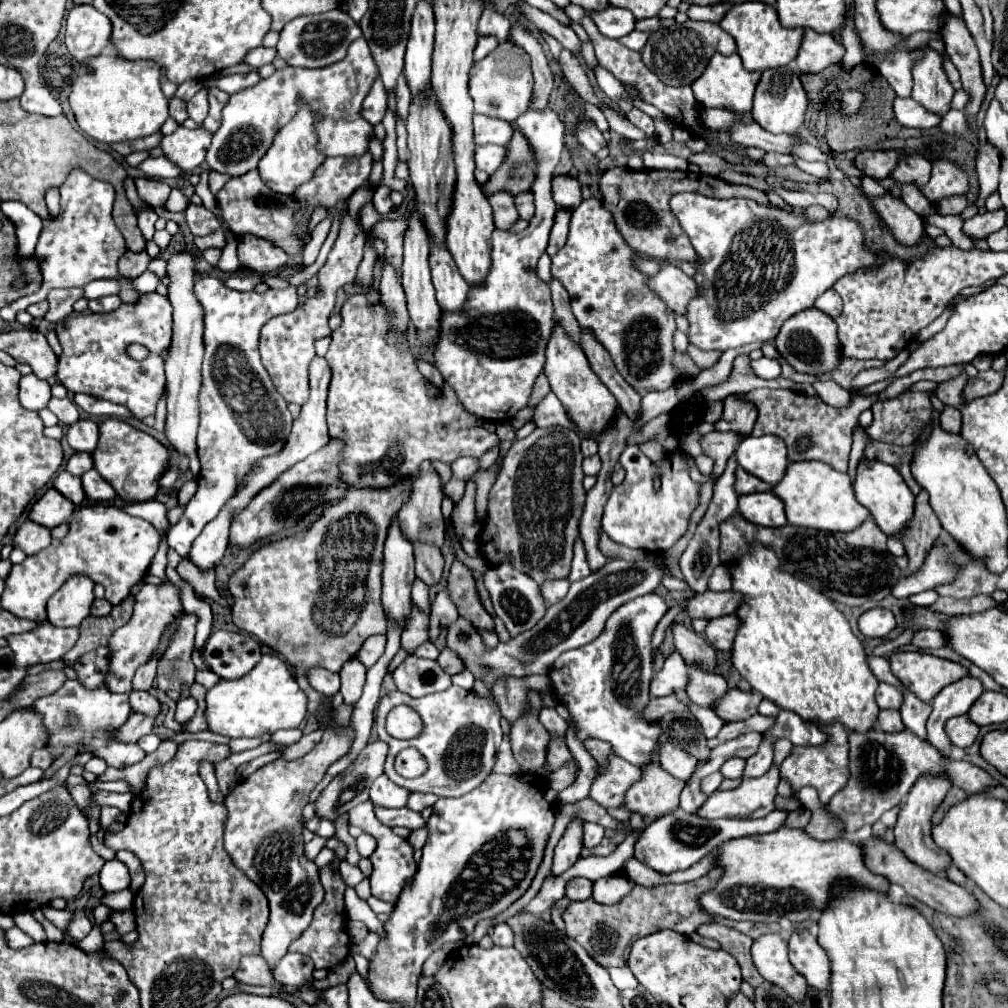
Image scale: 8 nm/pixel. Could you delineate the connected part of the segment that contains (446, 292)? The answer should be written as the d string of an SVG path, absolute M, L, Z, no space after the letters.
M431 244L431 276L433 286L437 290L437 302L441 306L441 312L459 312L463 310L463 304L467 302L469 286L463 282L451 254L447 248L437 248Z

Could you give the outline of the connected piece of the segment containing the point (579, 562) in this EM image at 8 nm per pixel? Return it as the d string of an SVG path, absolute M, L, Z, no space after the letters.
M580 534L577 537L577 540L574 544L574 557L572 562L572 569L569 576L569 579L571 581L582 579L586 576L588 576L591 571L589 569L589 566L587 564L586 560L586 554L584 547L583 547L583 541L581 540Z

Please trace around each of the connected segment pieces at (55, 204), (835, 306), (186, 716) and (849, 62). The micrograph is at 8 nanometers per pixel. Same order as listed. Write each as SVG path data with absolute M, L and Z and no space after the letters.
M56 188L49 190L45 200L47 200L47 210L49 210L49 218L45 222L49 222L49 220L53 220L59 214L59 190Z
M835 290L823 292L823 294L815 300L815 306L817 306L819 310L823 310L825 314L829 314L831 318L837 318L837 316L841 314L841 310L843 310L843 302L841 302L839 294L835 294Z
M191 696L185 700L179 700L177 710L175 710L175 720L179 724L185 724L187 720L191 720L195 716L195 710L197 710L197 702Z
M853 8L847 20L847 26L843 30L843 46L845 46L845 56L841 60L841 70L847 72L851 70L851 66L857 66L859 62L863 62L863 52L859 46L859 38L855 38L855 30L853 30Z

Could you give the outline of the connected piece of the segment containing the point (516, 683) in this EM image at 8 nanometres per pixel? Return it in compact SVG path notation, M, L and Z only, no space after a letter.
M529 676L529 678L497 678L491 686L491 694L495 698L495 704L499 706L501 714L507 720L519 718L519 714L525 710L525 694L529 688L535 690L551 690L547 676Z

